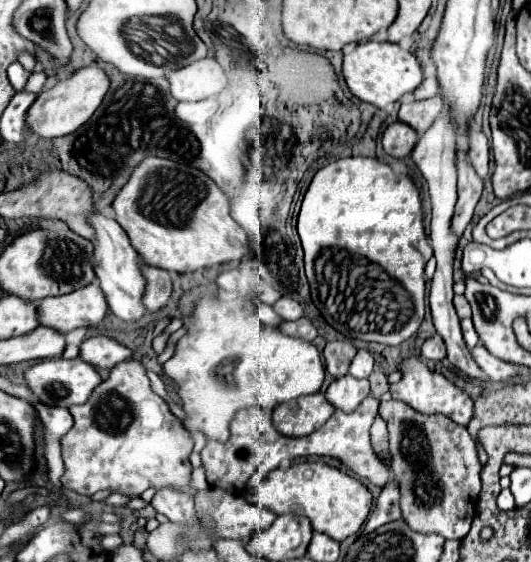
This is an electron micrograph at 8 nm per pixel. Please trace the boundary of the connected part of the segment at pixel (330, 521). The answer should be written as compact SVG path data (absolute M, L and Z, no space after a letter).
M301 461L293 463L287 469L273 469L267 479L261 481L255 489L255 503L259 503L261 507L267 507L275 515L305 515L311 519L315 531L325 533L335 541L345 541L347 537L355 535L365 523L373 505L373 495L361 481L321 461Z

